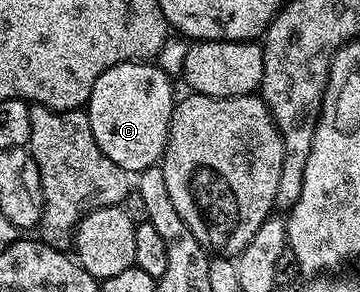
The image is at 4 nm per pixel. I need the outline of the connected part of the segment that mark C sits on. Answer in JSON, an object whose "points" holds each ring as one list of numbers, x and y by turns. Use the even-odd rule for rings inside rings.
{"points":[[153,61,116,63,95,81,87,104,91,133,115,165,124,171,140,173,154,166,165,154,169,122,173,116,174,80]]}

